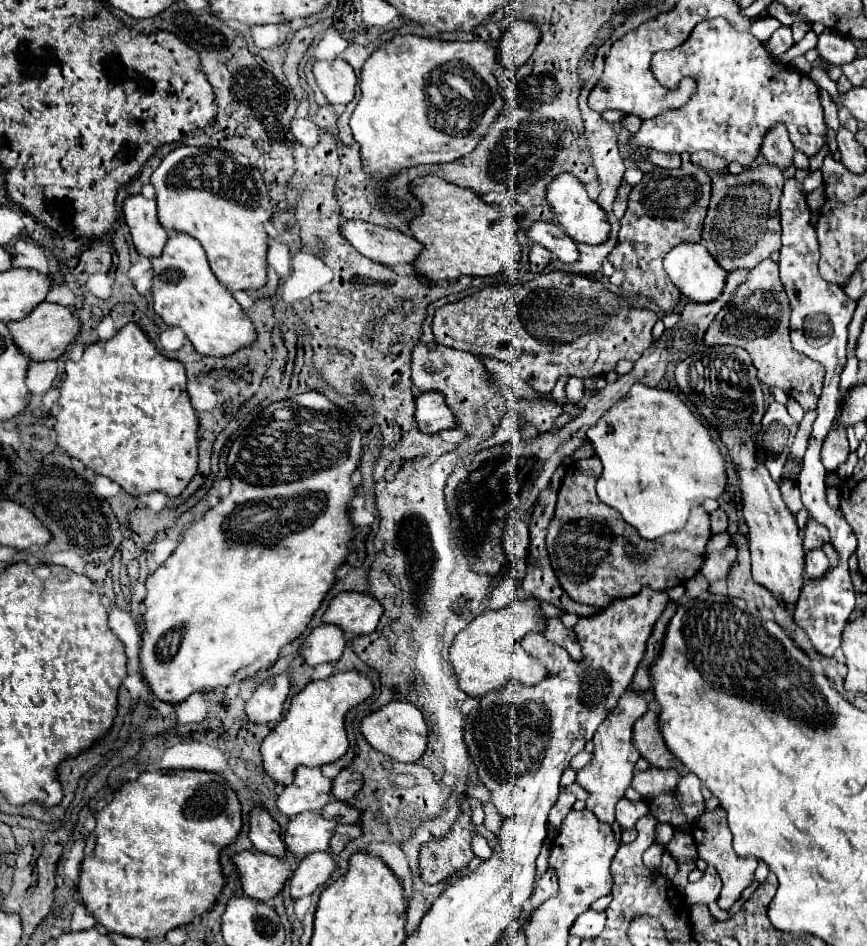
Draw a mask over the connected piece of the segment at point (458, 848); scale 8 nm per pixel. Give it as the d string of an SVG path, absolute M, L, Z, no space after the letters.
M466 798L462 800L464 812L452 826L452 832L448 838L430 842L420 852L420 874L422 880L428 884L436 884L444 880L446 876L462 870L472 860L472 832L476 830L482 836L488 836L488 830L484 826L472 826L470 822L470 806Z

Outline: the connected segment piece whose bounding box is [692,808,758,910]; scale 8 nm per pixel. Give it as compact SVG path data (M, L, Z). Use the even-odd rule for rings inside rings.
M718 808L718 810L714 810L714 812L706 810L706 812L692 824L692 836L694 836L694 842L696 842L696 848L698 848L700 858L704 858L708 864L712 864L712 866L718 870L722 882L724 882L722 892L720 892L720 896L718 896L716 902L718 902L718 906L720 906L722 910L728 910L728 908L740 898L742 890L748 888L748 886L754 882L754 870L756 870L756 866L758 866L758 860L752 858L752 856L736 856L736 852L734 852L734 848L732 848L732 842L730 842L732 834L728 832L724 808Z

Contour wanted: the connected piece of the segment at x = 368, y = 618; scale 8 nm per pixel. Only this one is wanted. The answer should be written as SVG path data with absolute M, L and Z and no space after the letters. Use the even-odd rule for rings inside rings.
M342 592L324 612L326 624L336 624L354 636L372 634L382 616L382 604L364 592Z

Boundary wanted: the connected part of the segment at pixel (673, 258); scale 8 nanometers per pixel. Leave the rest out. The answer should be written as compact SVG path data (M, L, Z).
M694 242L692 244L678 244L676 248L672 248L666 254L664 268L666 268L672 284L680 290L680 294L684 296L686 302L708 304L708 302L718 300L720 294L724 292L726 272L724 272L724 268L720 268L720 264L716 264L712 254L702 244L694 244Z

